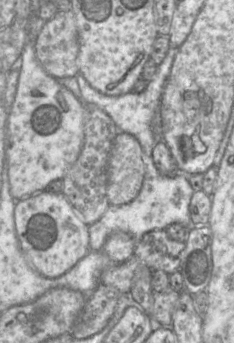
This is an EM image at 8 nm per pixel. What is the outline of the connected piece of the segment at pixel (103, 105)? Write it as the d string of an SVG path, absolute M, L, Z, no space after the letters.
M170 46L164 60L157 66L157 72L141 93L129 92L120 96L108 96L92 88L80 73L76 75L81 93L81 101L86 106L96 106L106 112L116 124L119 131L133 135L145 149L145 153L152 155L155 143L158 141L158 110L164 85L170 75L178 49Z

